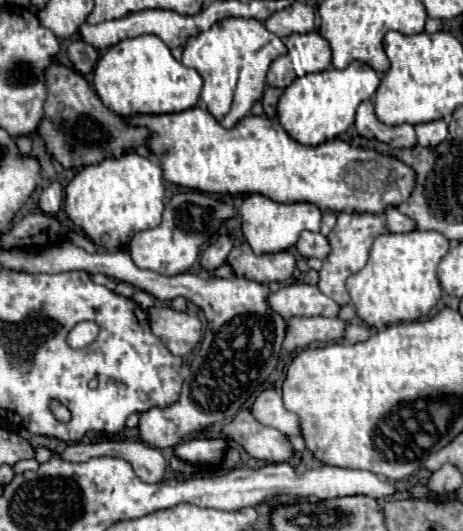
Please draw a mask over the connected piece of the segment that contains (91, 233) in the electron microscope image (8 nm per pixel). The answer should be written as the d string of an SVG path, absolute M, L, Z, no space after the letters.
M129 152L121 158L109 158L77 170L65 188L63 204L69 220L79 226L93 244L107 250L119 250L119 246L127 246L133 232L155 228L161 222L163 196L161 168L149 158Z

